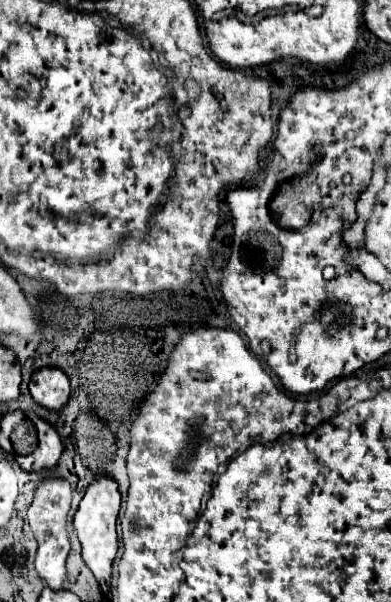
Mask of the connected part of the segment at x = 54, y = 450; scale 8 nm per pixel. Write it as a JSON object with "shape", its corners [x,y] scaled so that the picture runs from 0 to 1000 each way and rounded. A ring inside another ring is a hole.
{"shape":[[[66,684],[66,691],[87,701],[92,718],[97,718],[97,744],[72,757],[41,757],[41,767],[66,781],[66,784],[102,784],[118,777],[138,777],[159,757],[159,731],[148,724],[148,718],[113,701],[107,694],[97,694],[82,684]]]}

